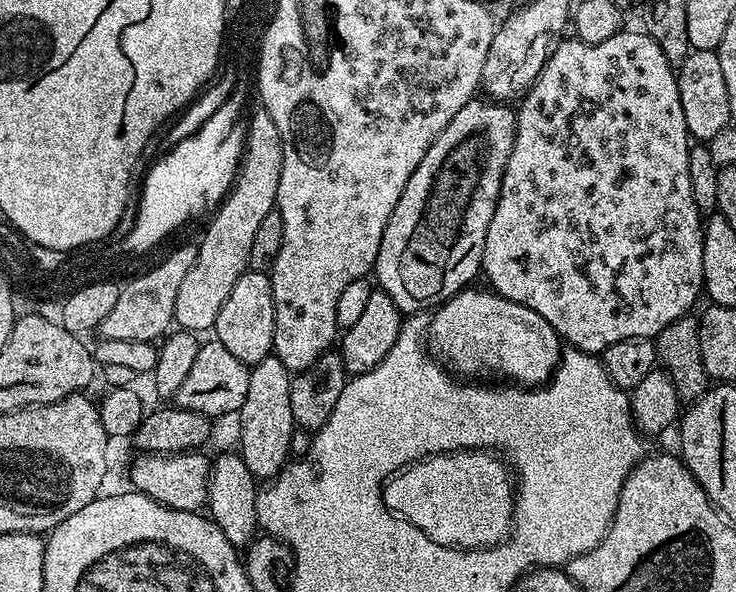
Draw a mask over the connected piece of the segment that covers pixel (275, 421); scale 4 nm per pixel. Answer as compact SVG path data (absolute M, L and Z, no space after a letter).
M269 354L258 363L251 365L248 377L250 386L246 386L246 398L242 402L240 419L240 445L238 451L246 462L250 474L257 481L267 482L289 463L291 434L294 429L290 410L290 373L286 366L274 354Z

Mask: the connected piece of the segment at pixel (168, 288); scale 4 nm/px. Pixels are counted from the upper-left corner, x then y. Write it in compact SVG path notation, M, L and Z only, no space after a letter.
M195 243L184 244L181 248L174 249L161 264L154 265L149 272L141 271L133 277L122 288L118 302L114 302L114 310L110 310L106 318L102 318L98 329L99 335L103 339L127 342L159 341L169 331L168 323L173 323L174 302L178 302L178 290L182 287L186 274L194 266L196 250Z

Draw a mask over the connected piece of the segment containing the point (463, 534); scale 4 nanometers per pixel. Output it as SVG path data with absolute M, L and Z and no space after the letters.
M488 450L442 452L401 468L383 485L384 505L388 511L409 520L434 542L447 548L492 548L495 544L503 544L514 523L514 476L501 457L500 461L490 453Z

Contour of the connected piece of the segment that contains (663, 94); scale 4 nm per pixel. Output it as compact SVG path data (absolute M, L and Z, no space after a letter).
M622 30L614 34L614 38L606 38L606 42L597 44L587 44L575 38L561 40L538 78L519 101L515 109L514 146L506 162L498 202L494 206L494 218L490 218L490 230L486 230L486 250L482 265L483 279L492 283L489 284L491 291L542 314L542 318L554 326L565 345L593 354L604 353L606 346L619 340L655 338L662 330L666 330L666 326L670 326L670 322L689 315L696 299L704 292L704 229L702 214L694 202L694 194L690 194L690 137L686 114L682 114L682 102L678 98L674 65L666 58L666 54L662 54L658 42L654 42L647 31L628 31Z

